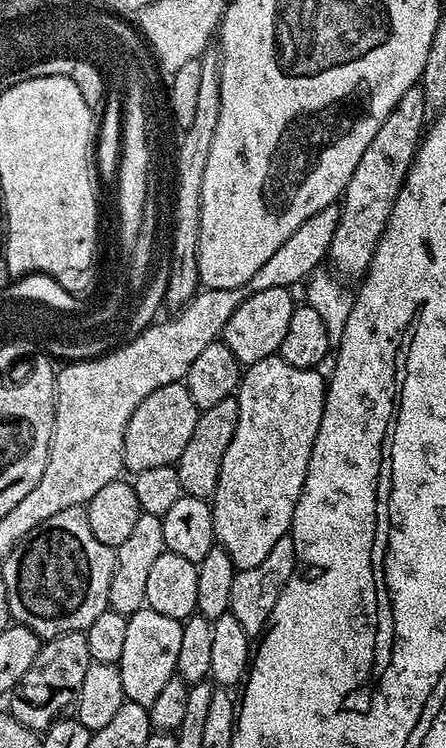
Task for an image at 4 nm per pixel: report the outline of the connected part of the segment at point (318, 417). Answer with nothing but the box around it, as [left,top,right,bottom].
[210,354,326,570]

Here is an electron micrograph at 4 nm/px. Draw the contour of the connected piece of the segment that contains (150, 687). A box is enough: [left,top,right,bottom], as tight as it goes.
[119,606,182,708]

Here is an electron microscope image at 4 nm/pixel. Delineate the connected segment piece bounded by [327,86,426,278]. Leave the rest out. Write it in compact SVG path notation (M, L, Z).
M418 86L406 90L406 94L398 98L398 106L394 106L386 122L382 122L378 134L374 134L374 142L366 146L366 154L362 154L358 166L354 166L354 174L350 174L350 182L344 187L343 197L338 204L338 230L334 230L334 240L330 242L327 255L330 264L332 260L331 267L341 277L363 277L371 266L374 250L382 238L382 230L390 218L390 210L394 208L398 190L404 184L426 131L424 116L426 117L426 109L422 90Z

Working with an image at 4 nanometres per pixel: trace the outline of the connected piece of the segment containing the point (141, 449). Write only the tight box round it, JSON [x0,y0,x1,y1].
[125,383,200,474]

